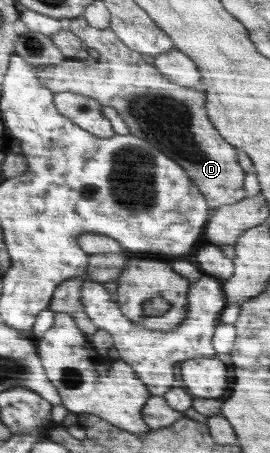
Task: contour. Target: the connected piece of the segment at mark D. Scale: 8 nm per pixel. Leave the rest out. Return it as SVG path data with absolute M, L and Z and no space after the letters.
M83 16L71 18L69 29L78 35L85 45L99 53L99 58L91 63L67 61L55 67L34 68L39 83L54 94L72 91L93 97L104 106L114 107L131 134L147 140L147 143L159 147L163 155L171 155L177 163L183 163L189 178L199 187L208 199L211 209L233 205L245 199L243 189L244 171L239 163L239 151L234 144L225 143L209 113L205 111L205 93L197 89L187 89L173 83L162 75L154 64L141 58L118 38L117 32L109 28L91 27Z

